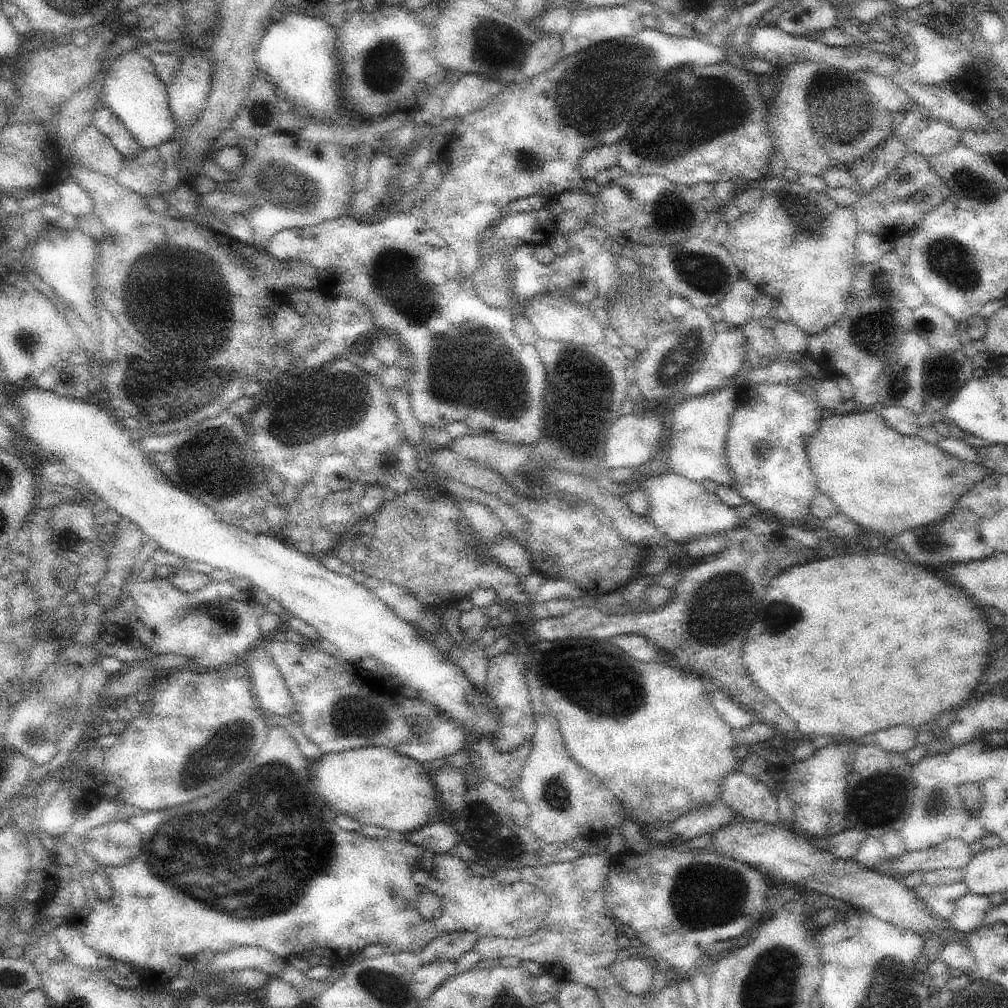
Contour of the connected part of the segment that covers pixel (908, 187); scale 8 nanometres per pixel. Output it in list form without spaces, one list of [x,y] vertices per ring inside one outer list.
[[[907,150],[905,158],[895,166],[895,170],[885,178],[883,184],[879,184],[871,194],[859,194],[859,202],[851,204],[857,218],[857,230],[873,232],[883,240],[899,240],[905,232],[913,228],[913,224],[923,222],[923,218],[935,210],[939,204],[943,204],[951,196],[951,190],[947,184],[933,172],[929,166],[929,160],[923,154],[917,154],[913,150]]]

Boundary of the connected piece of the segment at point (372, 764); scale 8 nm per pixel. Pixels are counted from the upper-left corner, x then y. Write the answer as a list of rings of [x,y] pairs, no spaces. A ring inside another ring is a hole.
[[[359,748],[343,754],[325,754],[311,764],[313,786],[339,816],[349,816],[361,826],[379,826],[401,836],[421,850],[447,854],[461,842],[455,828],[437,818],[437,788],[431,772],[421,762],[391,748]]]

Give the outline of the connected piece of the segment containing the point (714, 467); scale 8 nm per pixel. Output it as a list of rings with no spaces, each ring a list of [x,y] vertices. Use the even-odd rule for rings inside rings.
[[[727,384],[717,392],[707,392],[705,396],[683,400],[671,414],[669,440],[663,448],[663,460],[671,474],[689,478],[691,482],[713,480],[717,486],[733,484],[733,474],[725,458],[725,440],[729,432],[729,420],[733,416],[737,402],[737,388]]]

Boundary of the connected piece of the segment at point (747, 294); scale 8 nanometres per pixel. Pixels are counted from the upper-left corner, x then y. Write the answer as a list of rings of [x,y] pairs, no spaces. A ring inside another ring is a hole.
[[[739,276],[739,280],[731,286],[727,296],[719,304],[719,312],[721,312],[723,320],[727,324],[743,328],[749,322],[749,318],[753,316],[753,310],[755,310],[753,302],[757,296],[759,296],[757,286]]]

